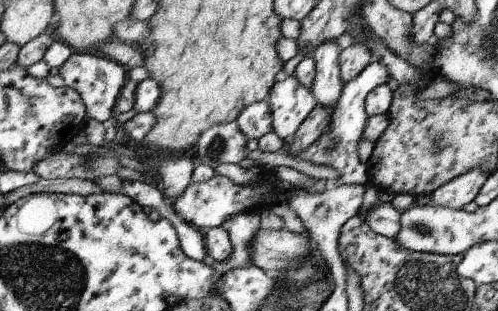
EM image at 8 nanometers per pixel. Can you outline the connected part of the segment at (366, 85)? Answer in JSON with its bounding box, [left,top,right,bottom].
[297,59,390,185]

